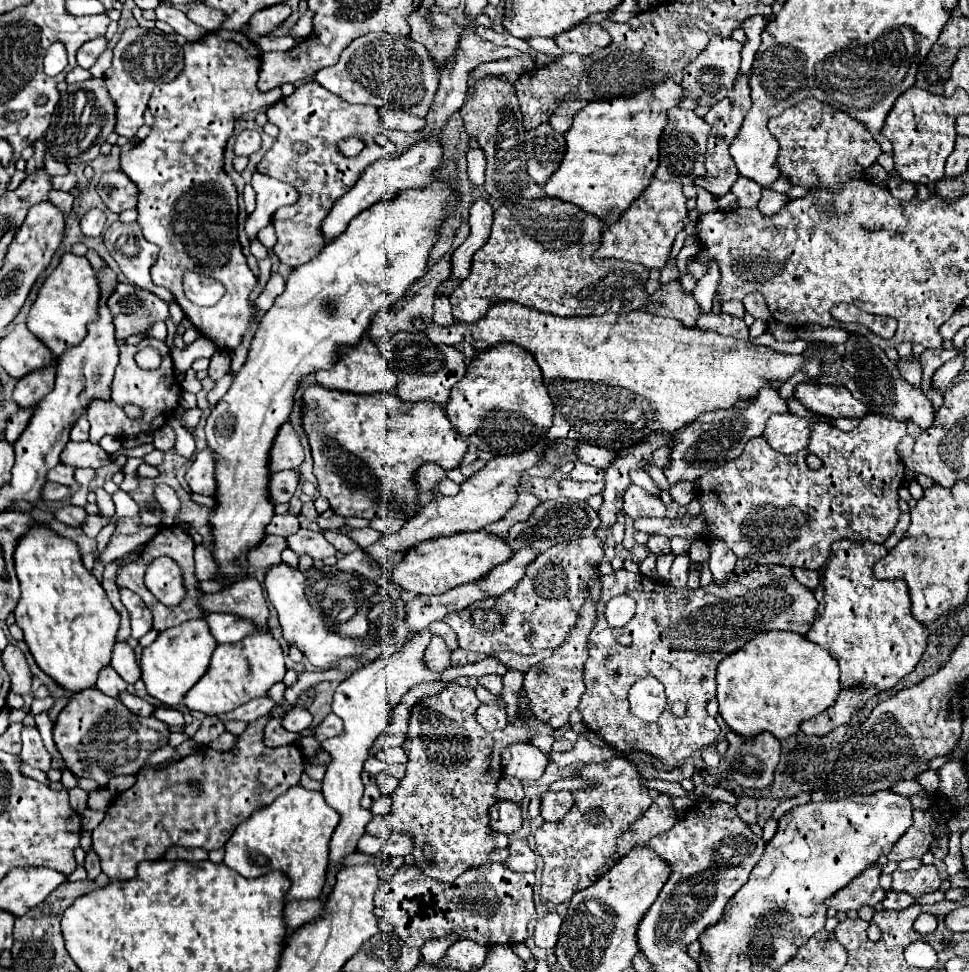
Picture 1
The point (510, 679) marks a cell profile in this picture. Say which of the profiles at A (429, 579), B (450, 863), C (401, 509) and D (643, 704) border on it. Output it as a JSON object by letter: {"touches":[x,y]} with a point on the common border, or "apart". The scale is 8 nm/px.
{"A":"apart","B":{"touches":[516,704]},"C":"apart","D":"apart"}

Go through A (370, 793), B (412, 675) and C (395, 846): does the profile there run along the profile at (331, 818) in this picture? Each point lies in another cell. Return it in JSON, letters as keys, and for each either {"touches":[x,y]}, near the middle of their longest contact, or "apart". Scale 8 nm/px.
{"A":"apart","B":{"touches":[335,827]},"C":"apart"}

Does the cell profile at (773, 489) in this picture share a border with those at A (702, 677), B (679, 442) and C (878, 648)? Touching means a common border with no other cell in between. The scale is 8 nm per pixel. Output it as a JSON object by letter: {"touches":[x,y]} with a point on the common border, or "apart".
{"A":{"touches":[776,564]},"B":{"touches":[731,459]},"C":{"touches":[848,539]}}

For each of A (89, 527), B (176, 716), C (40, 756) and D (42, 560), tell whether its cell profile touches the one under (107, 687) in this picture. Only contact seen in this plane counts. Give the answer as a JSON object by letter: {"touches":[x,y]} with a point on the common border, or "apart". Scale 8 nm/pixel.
{"A":"apart","B":"apart","C":"apart","D":{"touches":[99,673]}}

